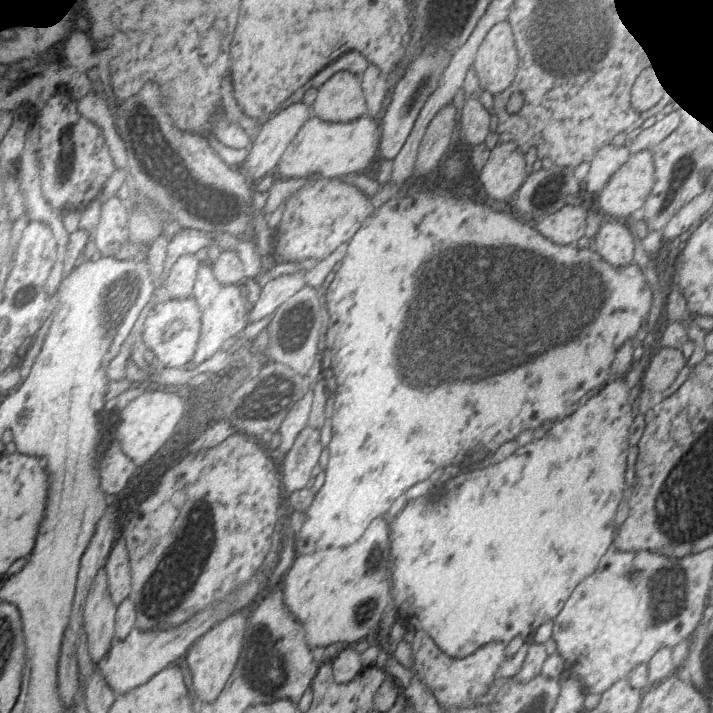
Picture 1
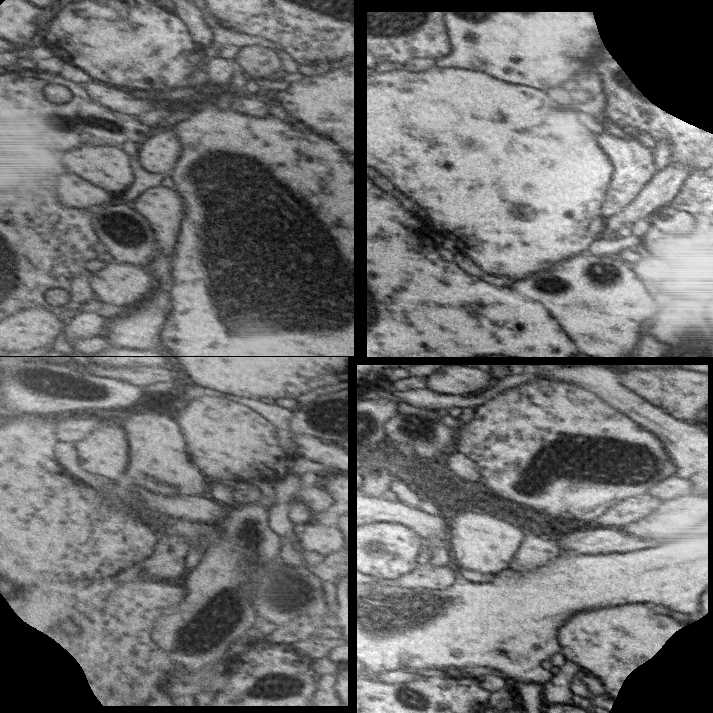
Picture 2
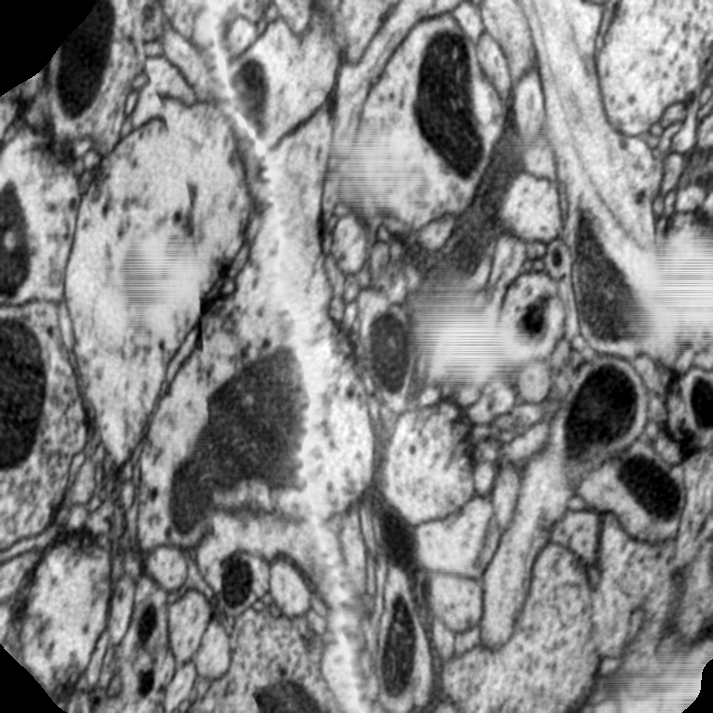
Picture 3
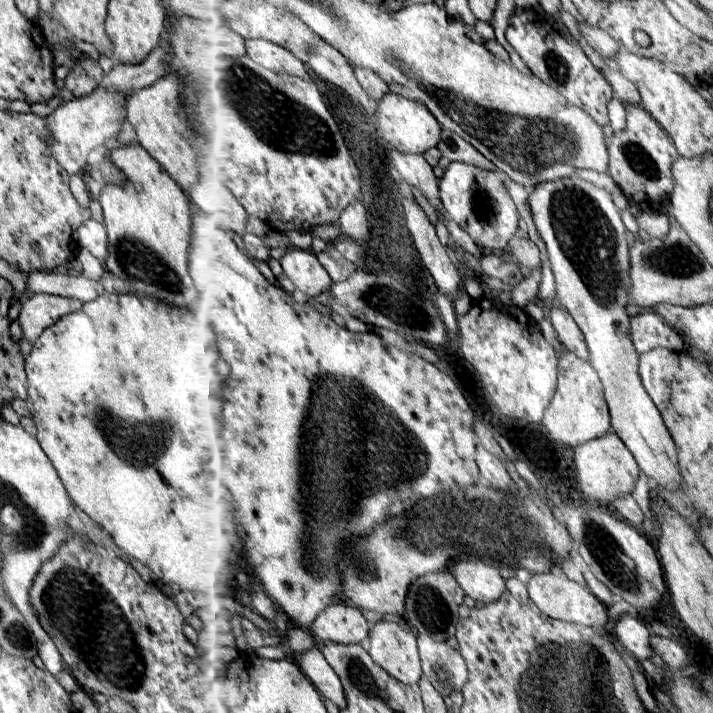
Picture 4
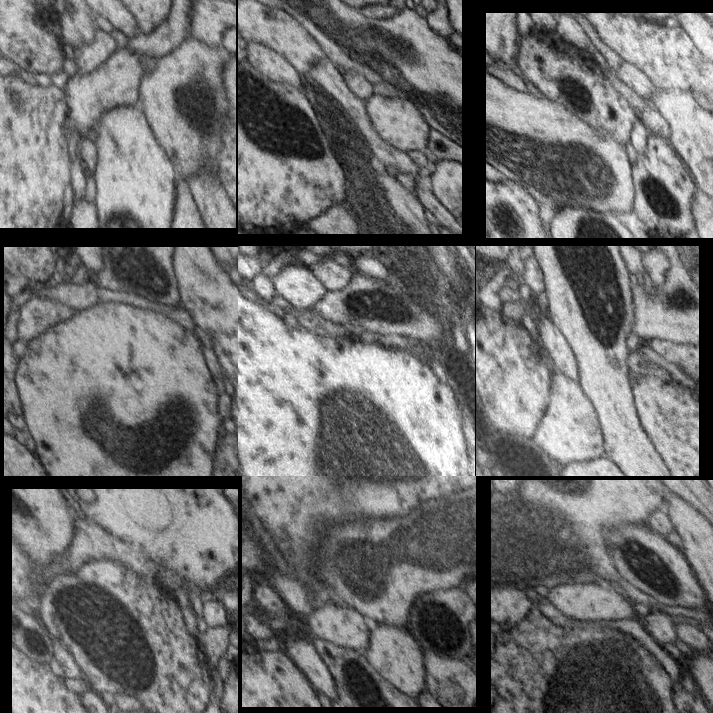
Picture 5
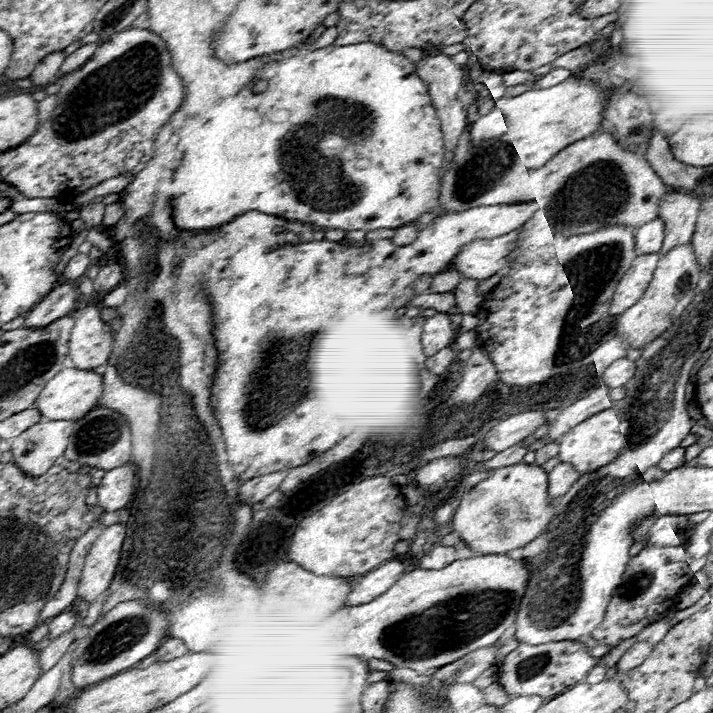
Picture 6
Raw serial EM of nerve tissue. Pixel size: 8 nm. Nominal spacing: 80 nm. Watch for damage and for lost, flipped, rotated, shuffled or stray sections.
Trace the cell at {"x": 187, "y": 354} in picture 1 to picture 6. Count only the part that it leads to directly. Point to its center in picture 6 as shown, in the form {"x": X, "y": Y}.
{"x": 509, "y": 511}

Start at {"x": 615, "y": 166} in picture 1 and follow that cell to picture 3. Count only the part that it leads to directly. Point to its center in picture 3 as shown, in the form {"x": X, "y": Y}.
{"x": 213, "y": 657}

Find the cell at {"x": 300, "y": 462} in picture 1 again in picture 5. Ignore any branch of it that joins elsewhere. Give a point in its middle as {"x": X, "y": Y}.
{"x": 296, "y": 283}

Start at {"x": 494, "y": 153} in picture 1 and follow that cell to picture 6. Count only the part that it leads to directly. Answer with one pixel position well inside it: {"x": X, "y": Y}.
{"x": 116, "y": 489}

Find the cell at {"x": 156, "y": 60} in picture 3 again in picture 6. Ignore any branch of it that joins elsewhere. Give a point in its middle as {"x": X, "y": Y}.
{"x": 443, "y": 78}

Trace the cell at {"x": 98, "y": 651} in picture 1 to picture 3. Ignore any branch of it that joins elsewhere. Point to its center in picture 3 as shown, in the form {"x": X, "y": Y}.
{"x": 505, "y": 24}

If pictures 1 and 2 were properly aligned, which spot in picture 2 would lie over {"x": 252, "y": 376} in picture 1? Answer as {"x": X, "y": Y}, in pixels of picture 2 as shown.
{"x": 406, "y": 455}

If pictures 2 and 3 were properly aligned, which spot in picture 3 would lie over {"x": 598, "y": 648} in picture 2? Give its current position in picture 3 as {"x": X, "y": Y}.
{"x": 641, "y": 99}

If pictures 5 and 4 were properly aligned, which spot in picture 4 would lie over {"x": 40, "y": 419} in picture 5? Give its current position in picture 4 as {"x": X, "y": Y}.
{"x": 46, "y": 409}

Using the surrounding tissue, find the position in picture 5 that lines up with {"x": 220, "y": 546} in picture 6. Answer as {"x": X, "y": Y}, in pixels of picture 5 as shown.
{"x": 556, "y": 496}

